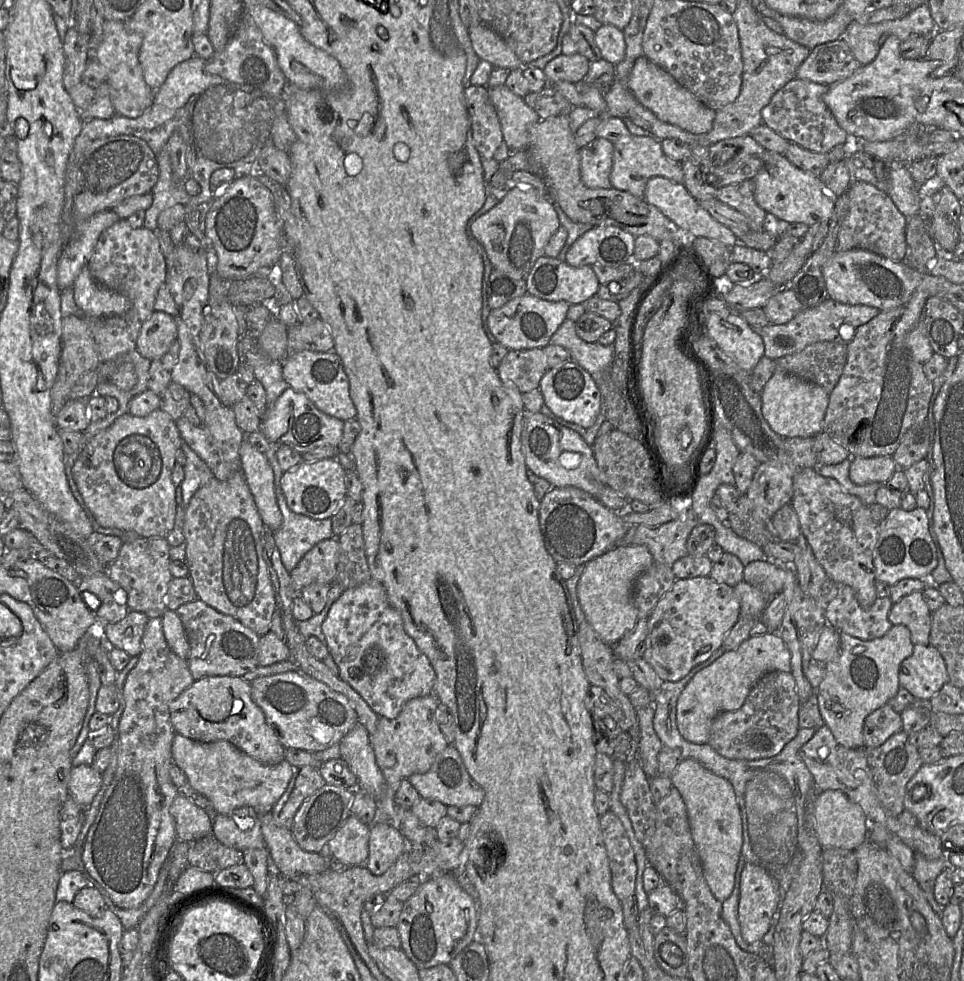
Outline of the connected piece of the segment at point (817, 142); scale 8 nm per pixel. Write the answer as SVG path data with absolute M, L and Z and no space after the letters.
M794 78L778 90L770 102L762 109L762 123L791 143L817 153L828 153L836 145L844 144L848 133L837 123L835 117L825 104L823 98L829 89L828 85Z

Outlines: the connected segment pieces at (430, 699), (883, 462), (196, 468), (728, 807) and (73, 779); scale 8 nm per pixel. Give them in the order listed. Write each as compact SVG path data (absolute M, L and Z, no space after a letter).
M432 693L407 701L394 719L378 716L376 730L369 735L369 741L376 764L385 781L385 791L376 800L375 823L386 823L396 829L399 828L395 793L401 781L408 779L412 774L427 772L437 755L448 746L436 718L438 704L436 695Z
M892 456L851 457L849 478L857 485L872 482L884 484L898 469Z
M183 442L181 449L187 456L183 466L184 479L180 484L183 506L186 508L196 491L209 484L215 477L209 466L186 443Z
M692 758L683 759L671 775L672 787L676 788L685 803L693 842L700 857L705 880L714 897L723 902L732 893L734 878L743 845L743 822L737 798L731 783L712 773Z
M82 764L70 771L68 789L69 796L81 807L90 806L102 783L102 773L92 765Z

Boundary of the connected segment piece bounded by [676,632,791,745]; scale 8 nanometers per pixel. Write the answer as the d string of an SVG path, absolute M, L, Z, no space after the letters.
M778 632L749 637L736 649L725 652L699 671L680 693L676 706L676 723L680 735L691 743L707 744L715 717L723 712L739 710L753 686L766 673L791 673L790 660L791 653Z

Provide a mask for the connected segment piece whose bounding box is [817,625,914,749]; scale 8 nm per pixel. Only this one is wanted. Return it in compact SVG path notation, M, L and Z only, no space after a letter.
M903 625L892 626L881 638L870 641L840 633L840 650L835 659L824 665L825 676L817 688L817 701L825 725L831 730L836 742L850 749L864 749L863 727L865 719L896 696L900 688L899 670L901 663L913 653L911 634Z

